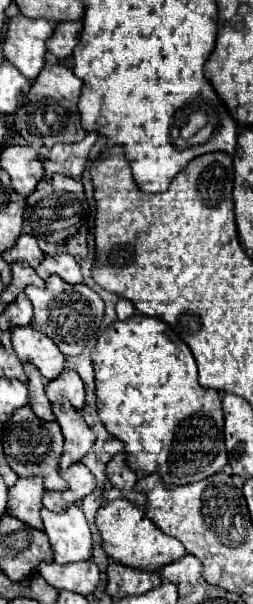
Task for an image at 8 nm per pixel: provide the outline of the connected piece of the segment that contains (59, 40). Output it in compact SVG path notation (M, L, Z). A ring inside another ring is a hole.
M82 21L74 23L58 23L54 29L54 35L48 39L46 47L52 55L58 59L66 59L72 55L74 47L78 45L78 37L82 33Z

